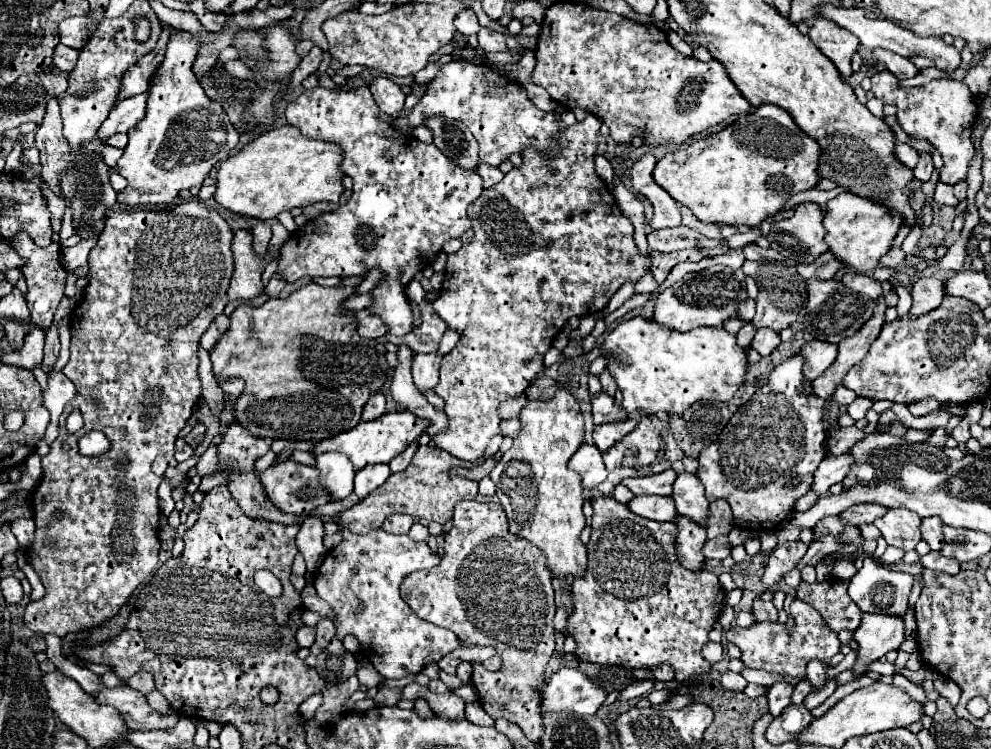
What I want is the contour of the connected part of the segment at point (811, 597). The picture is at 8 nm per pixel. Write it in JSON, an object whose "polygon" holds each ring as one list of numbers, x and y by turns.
{"polygon":[[825,579,823,583,805,583,801,581,797,587,797,599,813,605,825,623,839,631,855,631,861,623,863,613,847,595,849,579]]}

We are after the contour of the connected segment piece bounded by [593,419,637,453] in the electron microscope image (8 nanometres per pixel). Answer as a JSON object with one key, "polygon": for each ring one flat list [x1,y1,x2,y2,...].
{"polygon":[[625,419,625,421,617,421,617,423,597,425,595,431,593,431,593,441,595,441,597,449,601,453,605,453,609,447,619,443,627,433,631,433,635,429,635,425,637,425,635,419]]}

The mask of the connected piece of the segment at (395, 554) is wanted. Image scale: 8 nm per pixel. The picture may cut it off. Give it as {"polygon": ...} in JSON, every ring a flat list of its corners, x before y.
{"polygon":[[341,529,341,537,343,541,325,555,315,575,317,595,323,601,327,601,337,615,337,637,339,639,343,639,345,635,357,637,371,665,385,679,401,679,409,673,421,673,427,665,439,663,447,653,459,647,459,639,455,633,419,619,399,595,399,585,409,573,419,571,419,569,429,569,441,561,439,555,431,553,425,541,415,543,407,535,391,535,391,533,385,533,383,529,369,531,367,535,355,535,351,531]]}

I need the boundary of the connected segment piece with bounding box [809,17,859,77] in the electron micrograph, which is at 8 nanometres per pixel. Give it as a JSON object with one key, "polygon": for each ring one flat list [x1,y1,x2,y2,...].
{"polygon":[[817,17,809,29,809,37,821,49,821,53,825,53,835,63,843,77,851,75,851,57,859,45,853,33,837,27,837,23,831,23,829,19]]}

